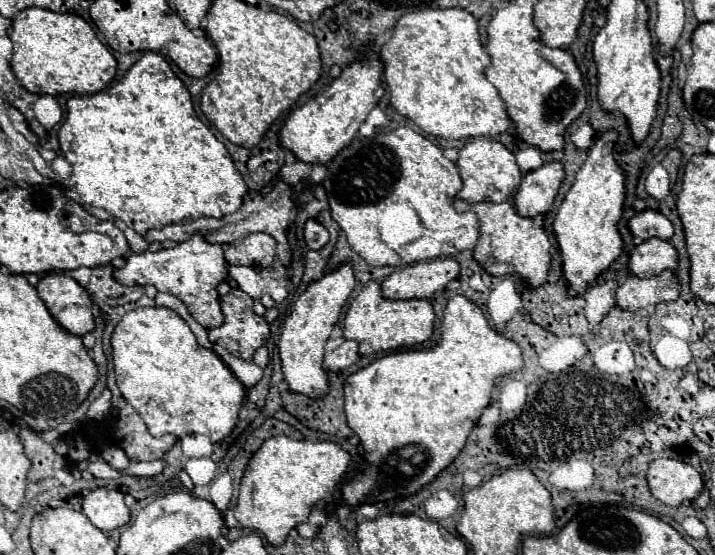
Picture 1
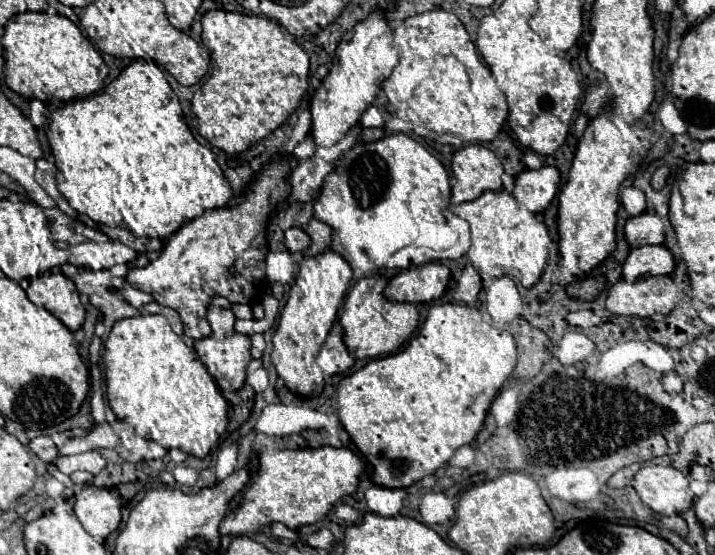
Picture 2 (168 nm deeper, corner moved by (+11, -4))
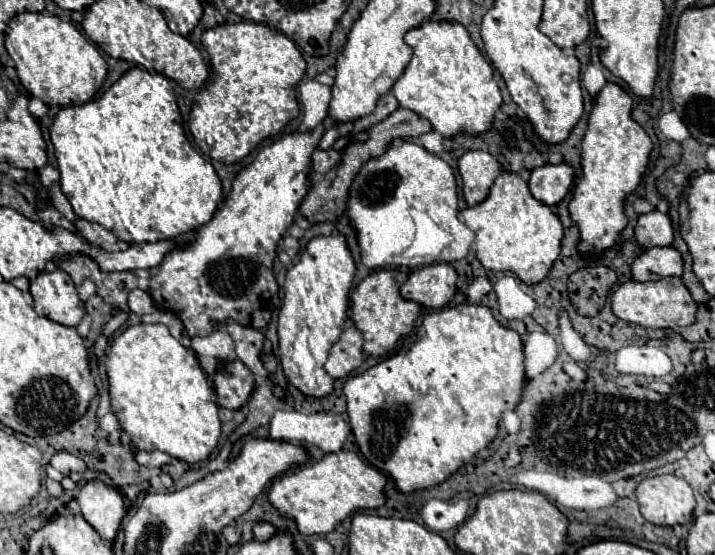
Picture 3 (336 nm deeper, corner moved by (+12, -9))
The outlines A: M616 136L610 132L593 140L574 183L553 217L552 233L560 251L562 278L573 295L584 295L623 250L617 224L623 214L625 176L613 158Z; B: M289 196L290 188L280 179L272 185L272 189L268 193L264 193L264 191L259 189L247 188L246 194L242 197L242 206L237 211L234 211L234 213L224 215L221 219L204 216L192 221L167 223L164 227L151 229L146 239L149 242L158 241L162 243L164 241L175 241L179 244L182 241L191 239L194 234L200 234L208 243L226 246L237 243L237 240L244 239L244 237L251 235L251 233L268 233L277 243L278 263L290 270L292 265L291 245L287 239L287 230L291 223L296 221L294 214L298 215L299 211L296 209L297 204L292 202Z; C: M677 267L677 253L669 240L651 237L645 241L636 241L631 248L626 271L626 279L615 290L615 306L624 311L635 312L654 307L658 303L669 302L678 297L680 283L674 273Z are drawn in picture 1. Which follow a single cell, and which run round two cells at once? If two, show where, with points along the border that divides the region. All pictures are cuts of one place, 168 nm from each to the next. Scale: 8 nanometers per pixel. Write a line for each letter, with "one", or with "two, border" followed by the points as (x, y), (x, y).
A: one
B: one
C: two, border (673, 270), (664, 269), (647, 277), (626, 273)

